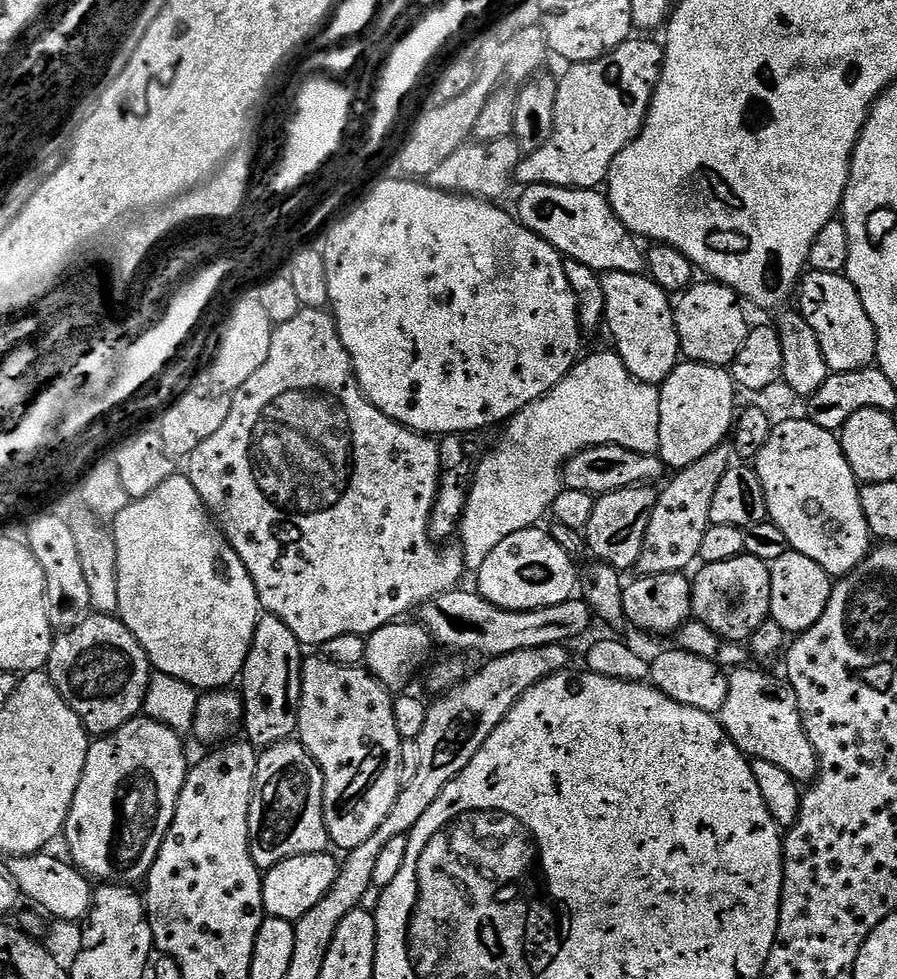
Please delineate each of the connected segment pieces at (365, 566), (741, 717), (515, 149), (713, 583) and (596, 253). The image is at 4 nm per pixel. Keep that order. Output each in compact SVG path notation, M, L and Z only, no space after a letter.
M301 307L290 322L282 322L272 329L270 354L254 375L242 382L242 386L232 393L230 415L215 434L210 434L202 446L198 446L186 457L188 481L198 490L202 502L212 513L219 529L230 542L230 546L242 558L246 570L256 587L260 607L267 615L276 616L294 634L301 645L322 646L330 638L342 638L342 634L369 637L382 626L399 621L408 611L419 609L444 592L451 592L466 574L464 553L459 547L452 548L443 556L428 532L432 507L436 492L440 488L442 461L440 445L431 435L416 432L413 428L394 422L382 410L378 410L366 398L358 386L356 375L350 362L350 354L342 344L336 321L331 311Z
M752 667L737 668L729 675L726 702L718 714L724 731L745 756L774 762L774 766L782 766L782 770L798 782L815 780L820 770L820 759L804 729L796 691L783 679L775 680Z
M513 135L485 144L469 142L454 150L454 154L450 154L450 158L446 158L446 162L442 162L442 166L438 166L438 170L430 173L426 180L432 187L443 192L455 192L458 196L474 196L477 200L500 202L507 194L508 187L514 184L516 168L521 159L520 144Z
M750 555L726 562L704 564L692 581L692 616L701 620L714 634L727 640L751 641L754 630L770 619L771 567Z
M530 184L523 191L520 196L520 212L518 211L520 223L554 245L561 256L582 262L582 266L590 266L590 270L601 274L645 271L646 252L643 247L640 249L641 241L632 235L618 214L614 214L611 199L605 193L603 196L603 191L591 188L555 188L549 184Z

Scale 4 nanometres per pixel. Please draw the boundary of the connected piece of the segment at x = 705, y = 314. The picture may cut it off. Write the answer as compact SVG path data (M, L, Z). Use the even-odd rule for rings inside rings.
M703 282L693 284L687 292L675 301L674 311L676 313L676 329L680 339L680 351L685 361L722 368L731 365L733 358L738 354L738 350L742 350L742 342L746 342L750 323L748 324L748 316L744 313L743 306L745 307L745 305L742 303L741 297L737 296L732 288L715 282L704 283L708 284L703 284Z

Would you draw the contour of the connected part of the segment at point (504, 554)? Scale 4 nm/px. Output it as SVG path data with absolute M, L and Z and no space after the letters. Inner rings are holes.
M537 526L510 534L496 547L478 569L475 587L494 606L511 612L558 606L578 592L578 564L554 540L548 530Z

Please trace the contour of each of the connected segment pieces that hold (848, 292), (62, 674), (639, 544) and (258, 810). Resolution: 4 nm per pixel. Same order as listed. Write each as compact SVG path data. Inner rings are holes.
M809 271L798 285L799 315L812 327L833 373L860 371L876 364L876 331L858 290L847 275Z
M93 614L71 632L59 633L52 641L52 653L46 671L52 677L56 689L63 694L66 703L72 707L74 714L78 714L84 728L93 737L110 736L126 726L128 720L135 720L141 715L150 679L148 655L134 634L130 634L128 627L115 615Z
M652 486L619 488L599 497L594 506L594 514L586 529L587 551L595 559L617 570L635 569L644 549L646 530L650 526L650 514L656 505L657 489Z
M299 739L272 744L259 753L256 762L256 785L250 806L250 854L261 870L291 856L328 852L330 841L324 821L324 779L314 758L304 749Z

